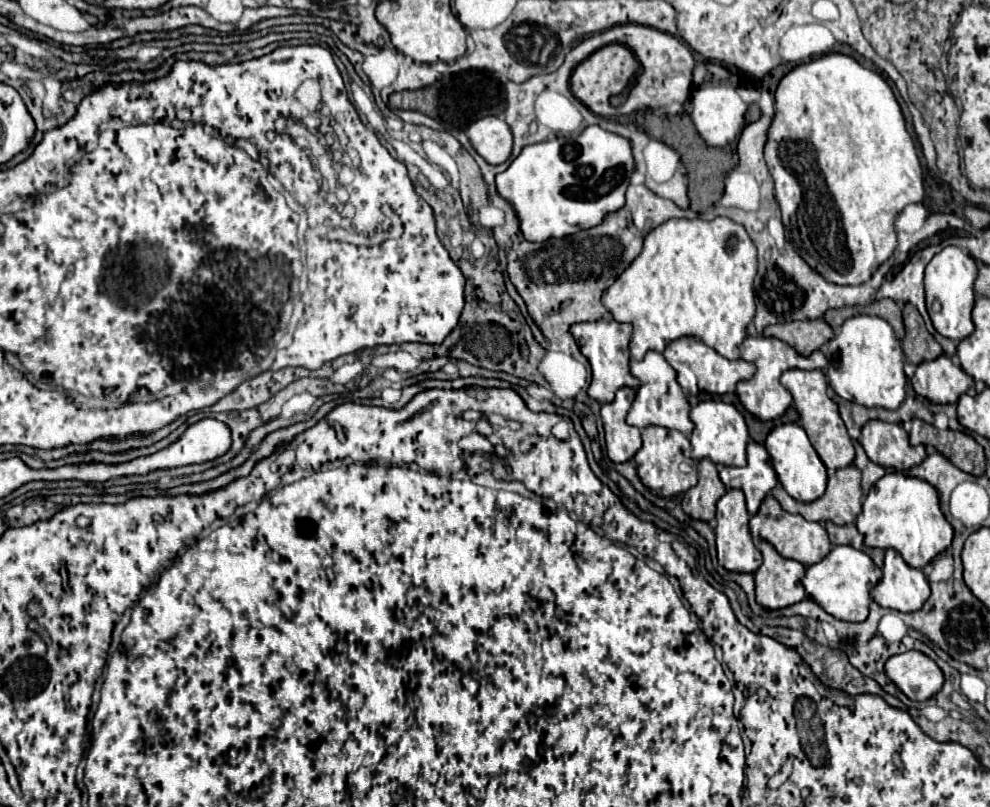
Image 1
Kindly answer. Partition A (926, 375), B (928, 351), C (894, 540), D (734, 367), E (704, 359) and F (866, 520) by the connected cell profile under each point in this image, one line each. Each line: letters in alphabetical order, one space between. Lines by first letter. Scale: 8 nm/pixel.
A
B
C F
D E

